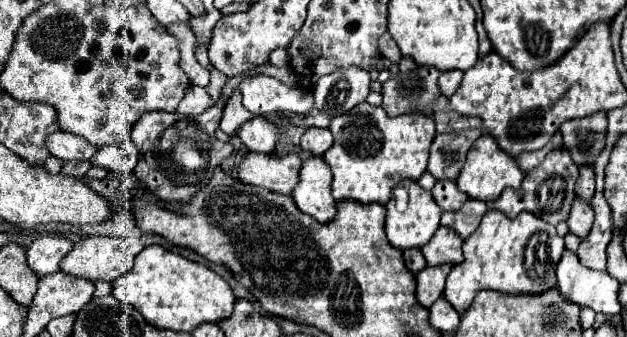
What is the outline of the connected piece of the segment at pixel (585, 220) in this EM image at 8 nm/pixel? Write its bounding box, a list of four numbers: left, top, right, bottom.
[569,200,593,240]

